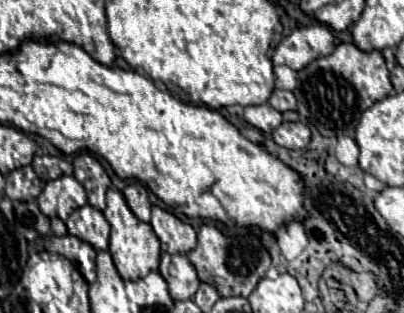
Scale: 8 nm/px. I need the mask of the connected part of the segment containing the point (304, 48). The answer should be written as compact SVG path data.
M313 23L309 27L295 29L289 37L285 37L275 53L275 65L287 65L295 71L307 67L313 59L331 55L335 49L335 37L323 23Z

